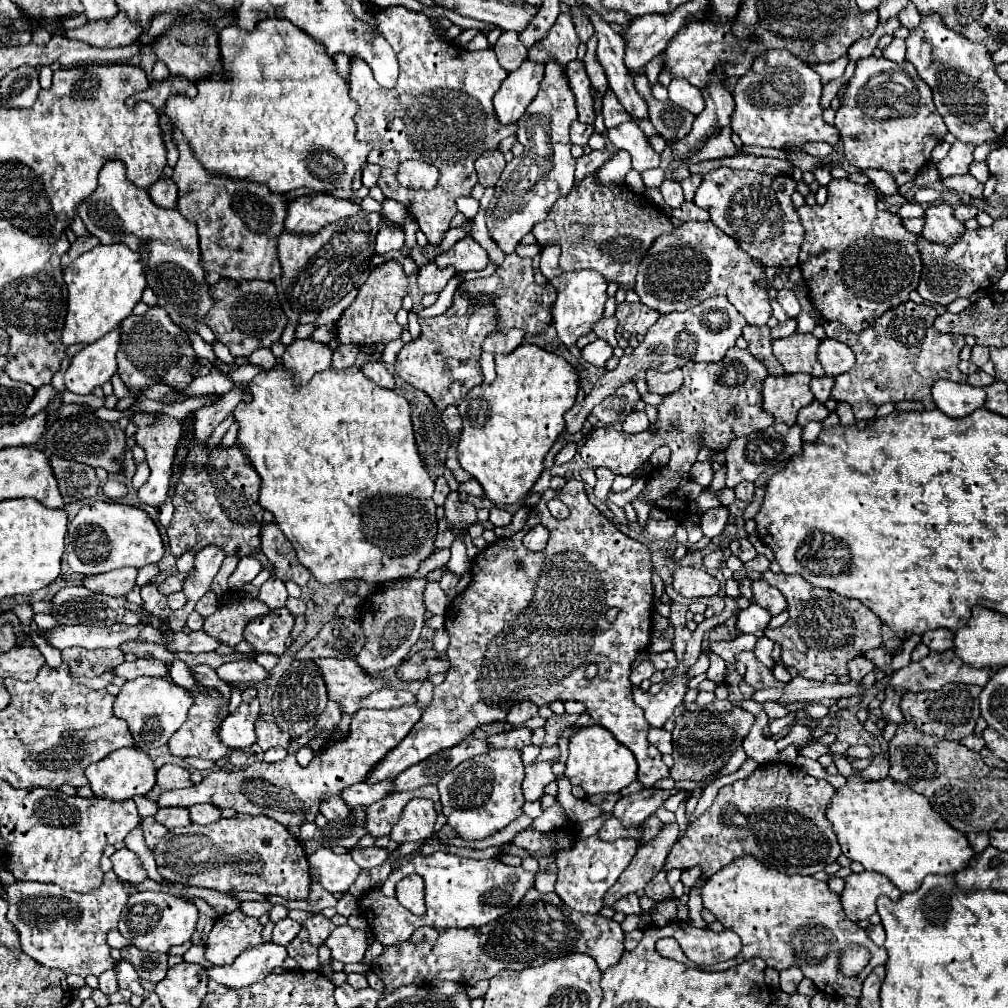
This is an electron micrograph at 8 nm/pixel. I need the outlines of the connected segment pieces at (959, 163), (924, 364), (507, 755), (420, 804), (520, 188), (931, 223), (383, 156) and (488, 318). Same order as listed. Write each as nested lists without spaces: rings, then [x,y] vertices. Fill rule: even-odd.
[[[962,141],[952,143],[952,149],[948,151],[948,155],[936,165],[940,177],[952,177],[952,175],[966,175],[968,173],[968,165],[974,161],[972,153],[974,153],[974,145],[966,145]]]
[[[906,301],[882,313],[874,323],[860,331],[850,333],[842,323],[824,325],[826,337],[846,343],[854,355],[856,365],[836,377],[832,399],[852,405],[856,421],[874,419],[880,405],[888,401],[922,401],[926,409],[932,409],[930,387],[938,379],[952,379],[966,383],[966,375],[960,373],[960,349],[966,345],[962,335],[946,335],[934,329],[938,311],[926,303]]]
[[[492,749],[484,755],[460,763],[446,777],[440,779],[438,791],[444,805],[442,813],[462,839],[484,839],[504,829],[522,815],[522,779],[524,763],[516,749]]]
[[[412,799],[404,807],[400,821],[394,825],[390,839],[396,843],[426,841],[434,833],[434,823],[436,823],[434,803],[426,799]]]
[[[550,61],[546,65],[546,75],[540,83],[536,99],[526,109],[524,117],[518,121],[516,139],[524,145],[524,153],[514,157],[500,181],[496,183],[496,193],[486,209],[486,227],[492,241],[504,251],[504,255],[514,253],[520,239],[530,233],[530,229],[546,219],[548,209],[558,197],[564,197],[574,187],[574,159],[570,155],[568,129],[576,119],[576,101],[574,93],[568,87],[562,69]]]
[[[948,203],[930,205],[924,211],[924,229],[920,233],[924,239],[942,241],[942,243],[950,245],[964,231],[966,231],[964,225],[952,215],[952,209]]]
[[[388,7],[380,9],[376,17],[376,31],[394,47],[398,61],[400,61],[400,79],[394,89],[384,89],[382,85],[376,83],[372,69],[358,59],[352,59],[350,63],[350,97],[360,105],[358,115],[354,117],[358,125],[358,139],[366,141],[372,145],[372,151],[368,155],[370,163],[378,163],[382,167],[378,187],[388,199],[400,201],[408,213],[412,213],[424,231],[428,245],[438,247],[450,229],[450,219],[456,215],[456,197],[460,195],[470,195],[472,187],[478,183],[476,181],[476,171],[474,171],[474,161],[490,149],[496,149],[498,143],[514,135],[516,125],[500,125],[496,119],[496,113],[492,109],[492,97],[498,91],[500,83],[506,79],[508,71],[500,67],[496,61],[494,51],[484,49],[484,51],[472,51],[468,53],[460,45],[442,41],[430,23],[430,19],[424,13],[414,13],[406,7]],[[406,159],[418,159],[418,161],[430,161],[440,173],[438,185],[430,191],[422,189],[406,189],[398,185],[396,173],[400,161]]]
[[[456,289],[450,309],[442,315],[420,319],[420,327],[420,339],[404,345],[398,353],[398,361],[394,365],[396,373],[412,387],[424,391],[440,411],[448,405],[460,405],[466,393],[484,381],[478,365],[482,353],[480,345],[486,335],[498,327],[494,321],[494,309],[490,309],[490,297],[482,295],[478,301],[470,301],[462,289]]]

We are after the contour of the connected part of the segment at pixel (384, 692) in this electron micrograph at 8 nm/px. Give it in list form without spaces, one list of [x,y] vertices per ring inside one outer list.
[[[380,689],[372,695],[368,695],[362,701],[362,707],[374,707],[374,709],[394,709],[402,705],[416,705],[416,697],[410,691],[396,691],[396,689]]]

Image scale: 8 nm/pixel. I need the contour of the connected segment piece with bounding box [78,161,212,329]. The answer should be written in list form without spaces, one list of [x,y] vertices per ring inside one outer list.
[[[108,161],[100,169],[98,187],[86,201],[82,201],[82,205],[78,205],[78,217],[102,245],[122,241],[130,245],[130,249],[142,251],[142,241],[146,243],[144,261],[148,287],[158,295],[158,307],[166,309],[178,327],[186,325],[194,329],[196,321],[206,317],[212,307],[212,295],[208,283],[204,281],[206,271],[200,267],[198,229],[194,229],[194,225],[190,225],[190,221],[186,221],[176,209],[154,205],[146,189],[138,189],[128,181],[122,161]]]

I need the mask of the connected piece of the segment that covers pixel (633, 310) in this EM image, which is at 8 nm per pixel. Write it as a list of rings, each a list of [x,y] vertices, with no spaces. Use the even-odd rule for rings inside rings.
[[[620,303],[616,309],[616,319],[630,335],[646,335],[646,331],[660,317],[658,311],[642,305],[642,303]]]

